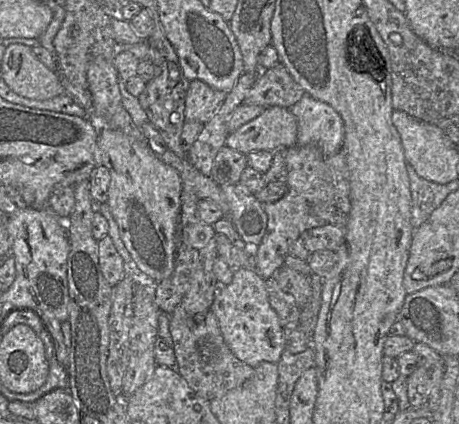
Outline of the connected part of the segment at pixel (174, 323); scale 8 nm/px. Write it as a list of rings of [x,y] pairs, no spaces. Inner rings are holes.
[[[182,307],[169,315],[176,369],[198,396],[212,401],[242,385],[253,375],[254,368],[240,361],[226,345],[211,309],[205,312],[201,323],[195,322]]]

